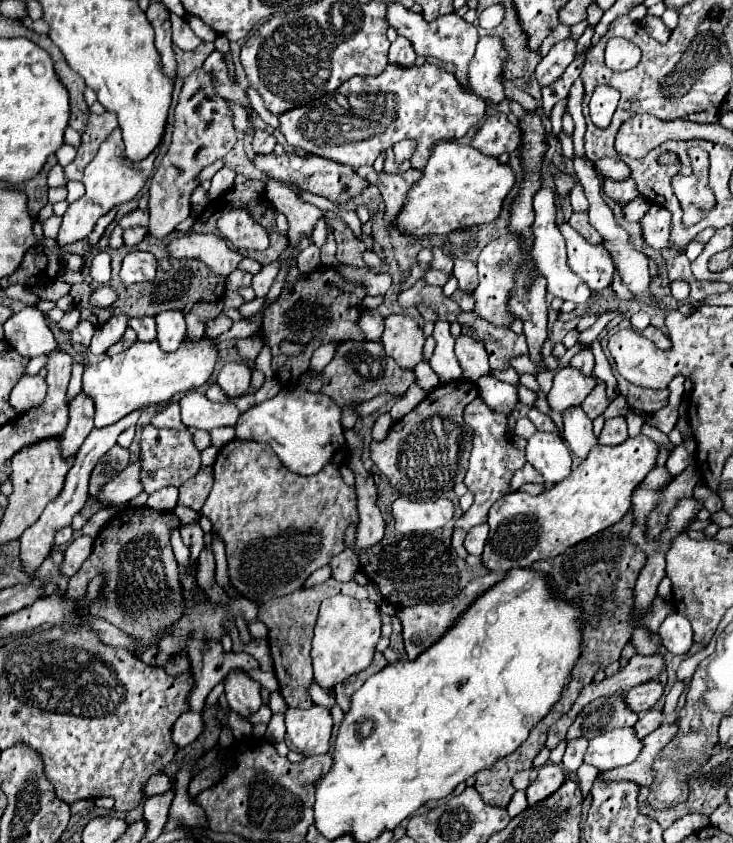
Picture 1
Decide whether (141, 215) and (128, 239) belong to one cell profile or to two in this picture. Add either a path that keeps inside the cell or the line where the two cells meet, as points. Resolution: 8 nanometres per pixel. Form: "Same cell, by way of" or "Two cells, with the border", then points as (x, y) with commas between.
Two cells, with the border (124, 229), (132, 228), (135, 226), (148, 227)

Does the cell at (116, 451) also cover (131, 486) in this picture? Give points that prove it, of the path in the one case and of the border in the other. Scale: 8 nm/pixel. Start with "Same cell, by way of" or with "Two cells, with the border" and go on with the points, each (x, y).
Two cells, with the border (97, 500), (99, 492), (103, 489), (103, 486), (106, 486), (111, 480), (113, 480), (113, 478), (116, 478), (130, 464)

